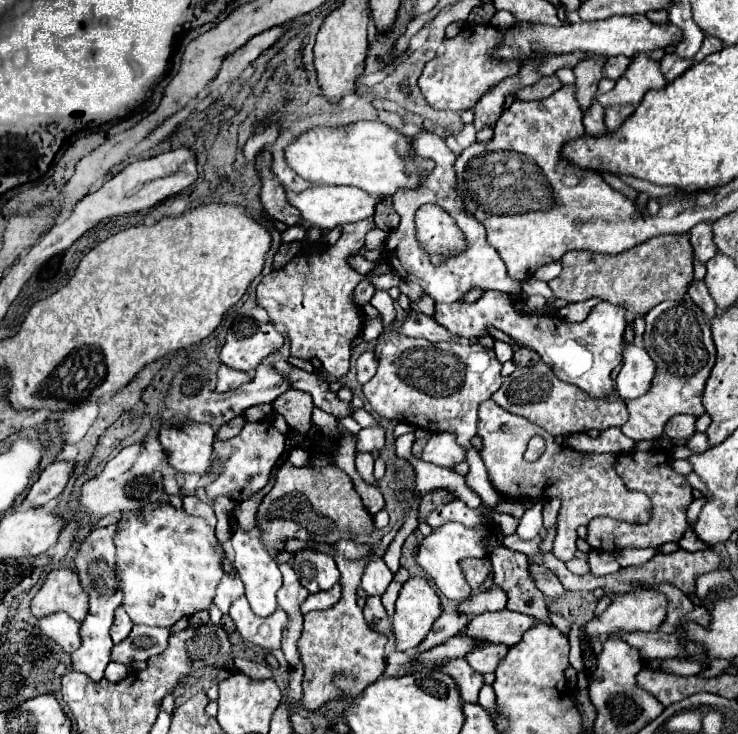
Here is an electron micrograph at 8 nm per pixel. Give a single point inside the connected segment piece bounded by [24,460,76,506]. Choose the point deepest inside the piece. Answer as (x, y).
(53, 479)

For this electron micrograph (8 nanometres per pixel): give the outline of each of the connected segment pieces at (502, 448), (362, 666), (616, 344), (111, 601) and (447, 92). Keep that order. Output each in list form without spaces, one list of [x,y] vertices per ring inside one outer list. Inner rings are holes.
[[[486,400],[478,408],[478,436],[482,438],[482,460],[486,464],[488,476],[494,488],[512,500],[540,498],[548,500],[558,496],[562,500],[562,508],[558,514],[558,534],[554,540],[554,556],[562,562],[568,562],[576,554],[576,528],[588,524],[596,516],[610,516],[622,522],[644,524],[650,518],[650,498],[644,492],[632,492],[626,488],[624,480],[614,472],[614,454],[584,454],[576,452],[568,446],[556,446],[554,438],[540,428],[538,424],[528,422],[516,414],[506,412],[496,402]],[[538,434],[546,442],[544,454],[536,462],[524,460],[524,450],[528,440]]]
[[[404,518],[398,520],[395,526],[382,538],[382,542],[372,550],[372,554],[364,560],[350,562],[340,556],[336,556],[336,564],[340,570],[340,584],[344,588],[342,598],[336,606],[320,612],[308,612],[304,614],[304,632],[302,638],[298,640],[298,650],[300,650],[300,660],[304,662],[304,696],[302,696],[302,708],[308,712],[324,708],[332,700],[346,700],[352,702],[364,688],[372,682],[376,682],[382,672],[384,672],[384,662],[386,662],[386,642],[388,636],[372,630],[364,616],[362,608],[356,604],[356,588],[360,584],[360,576],[364,572],[364,566],[374,558],[374,556],[384,556],[388,544],[396,536],[398,530],[404,523]]]
[[[490,290],[474,304],[436,304],[434,320],[460,338],[482,338],[488,334],[486,326],[494,326],[518,340],[522,346],[536,350],[542,362],[546,362],[562,382],[578,386],[592,398],[608,398],[614,392],[614,380],[610,378],[610,372],[622,362],[622,334],[626,328],[624,308],[618,308],[610,302],[600,302],[580,324],[570,324],[552,316],[530,312],[516,314],[514,304],[508,304],[506,294]]]
[[[116,524],[106,528],[94,528],[92,534],[82,542],[74,560],[80,582],[90,594],[90,612],[82,622],[82,630],[80,630],[82,646],[70,656],[72,656],[74,670],[86,674],[94,682],[100,682],[104,678],[104,668],[110,662],[110,652],[114,644],[108,632],[114,620],[114,610],[122,604],[122,590],[118,588],[118,576],[116,576],[116,546],[112,544],[114,534],[116,534]]]
[[[486,24],[464,28],[458,36],[444,40],[448,42],[448,50],[432,58],[418,80],[418,88],[428,104],[432,108],[452,112],[472,110],[484,92],[492,90],[492,86],[496,86],[500,80],[514,76],[518,70],[516,60],[492,60],[492,56],[488,56],[488,52],[496,48],[496,40],[500,40],[500,30]]]

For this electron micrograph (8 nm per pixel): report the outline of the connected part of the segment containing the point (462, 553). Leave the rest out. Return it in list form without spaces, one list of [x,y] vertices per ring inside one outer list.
[[[448,522],[442,524],[438,528],[432,528],[432,534],[428,534],[422,544],[420,544],[420,552],[416,558],[416,564],[426,572],[428,580],[450,600],[462,602],[470,596],[472,588],[468,586],[464,572],[460,568],[460,560],[464,558],[482,558],[486,556],[484,550],[484,542],[490,536],[490,528],[466,528],[464,524],[458,522]]]

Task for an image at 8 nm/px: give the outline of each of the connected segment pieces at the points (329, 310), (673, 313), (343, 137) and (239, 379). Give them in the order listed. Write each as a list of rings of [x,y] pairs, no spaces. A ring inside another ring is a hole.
[[[362,220],[362,222],[354,222],[354,224],[344,224],[342,226],[342,234],[338,238],[338,242],[334,246],[320,246],[320,250],[316,248],[310,248],[310,250],[304,250],[300,252],[292,262],[288,262],[284,268],[280,270],[272,270],[270,274],[266,274],[262,278],[262,282],[258,284],[256,288],[256,302],[268,312],[268,316],[274,320],[274,322],[282,322],[286,324],[288,328],[288,338],[290,338],[290,350],[292,350],[292,356],[296,358],[304,358],[304,360],[312,360],[312,358],[318,358],[322,368],[336,376],[338,380],[342,380],[348,372],[348,366],[350,366],[350,342],[360,336],[360,330],[362,330],[362,312],[360,308],[354,306],[352,302],[352,290],[356,288],[356,284],[360,280],[370,280],[376,290],[388,291],[392,287],[398,286],[400,283],[400,276],[394,271],[390,271],[386,274],[369,274],[362,276],[358,274],[350,264],[348,264],[348,258],[352,254],[358,254],[362,248],[364,248],[364,238],[366,238],[366,232],[376,228],[376,224],[372,220]]]
[[[686,296],[682,302],[662,302],[646,314],[644,346],[656,364],[652,388],[636,400],[628,400],[628,422],[622,432],[632,440],[654,440],[662,436],[664,424],[676,414],[702,416],[702,390],[716,362],[716,348],[704,312]]]
[[[356,122],[346,128],[314,128],[286,148],[286,162],[298,176],[312,184],[356,186],[380,198],[422,186],[422,176],[430,174],[434,166],[432,160],[412,152],[410,140],[402,132],[382,122]]]
[[[220,366],[218,370],[218,386],[216,386],[216,392],[228,392],[228,390],[234,390],[242,384],[246,384],[250,380],[250,376],[246,372],[240,372],[240,370],[232,370],[228,366]]]

